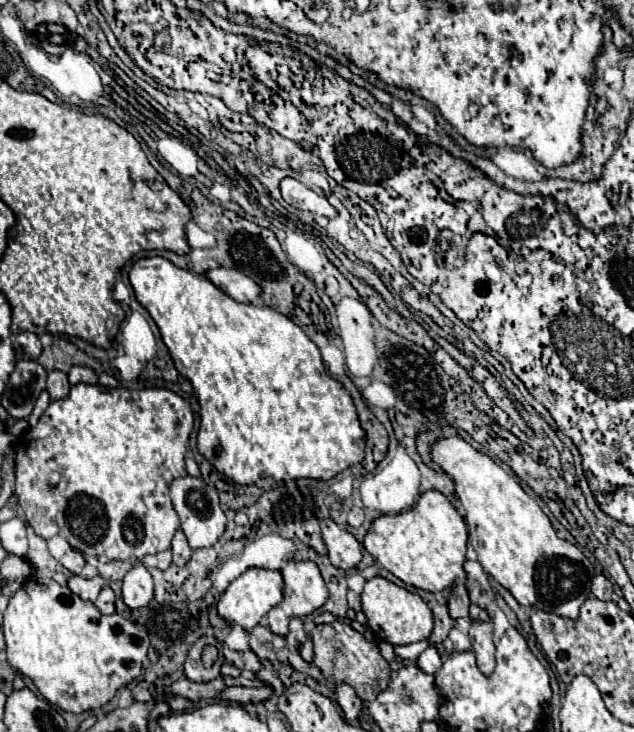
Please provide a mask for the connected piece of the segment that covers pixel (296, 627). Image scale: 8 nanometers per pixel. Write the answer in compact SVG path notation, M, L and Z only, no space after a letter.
M293 618L291 620L289 634L285 636L285 640L287 640L287 646L289 648L299 648L301 644L305 644L307 634L305 634L305 626L303 626L303 620L301 618Z

